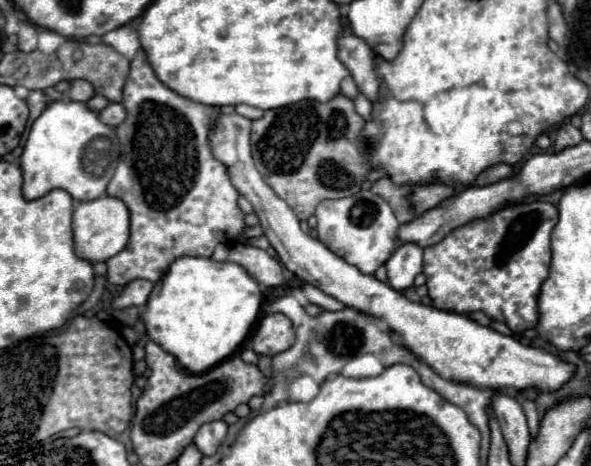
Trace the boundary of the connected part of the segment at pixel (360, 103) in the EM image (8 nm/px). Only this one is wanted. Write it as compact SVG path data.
M359 95L355 101L355 109L357 109L357 113L365 119L365 121L369 121L371 119L371 109L373 109L373 105L371 105L371 101L367 99L367 97L363 97L363 95Z

